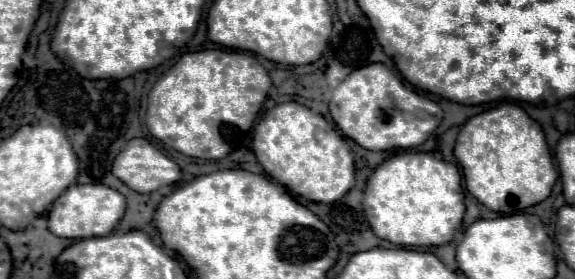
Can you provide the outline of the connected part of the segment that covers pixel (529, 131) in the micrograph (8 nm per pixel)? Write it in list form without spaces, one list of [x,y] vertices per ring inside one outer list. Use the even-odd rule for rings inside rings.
[[[500,104],[488,112],[472,116],[456,138],[454,156],[462,166],[468,192],[488,210],[516,214],[546,200],[558,178],[552,164],[544,132],[516,104]],[[460,138],[460,140],[458,140]]]

